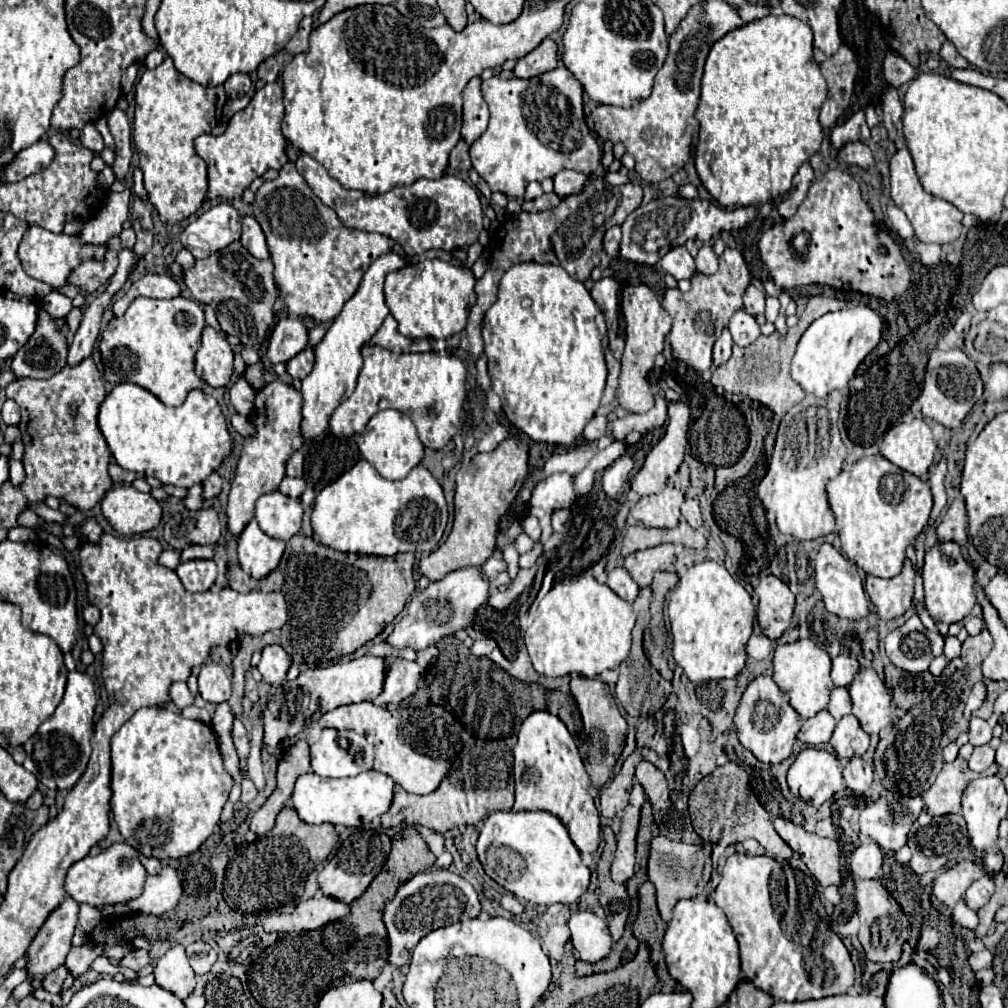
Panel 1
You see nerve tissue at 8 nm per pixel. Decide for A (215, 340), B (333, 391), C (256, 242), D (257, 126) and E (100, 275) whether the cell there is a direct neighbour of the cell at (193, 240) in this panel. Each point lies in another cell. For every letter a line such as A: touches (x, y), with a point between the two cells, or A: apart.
A: apart
B: apart
C: touches (241, 229)
D: touches (223, 199)
E: apart

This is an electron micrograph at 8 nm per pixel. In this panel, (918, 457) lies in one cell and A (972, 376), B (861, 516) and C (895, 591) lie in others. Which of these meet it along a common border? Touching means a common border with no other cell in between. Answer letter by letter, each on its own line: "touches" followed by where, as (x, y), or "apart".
A: touches (926, 416)
B: touches (903, 469)
C: apart

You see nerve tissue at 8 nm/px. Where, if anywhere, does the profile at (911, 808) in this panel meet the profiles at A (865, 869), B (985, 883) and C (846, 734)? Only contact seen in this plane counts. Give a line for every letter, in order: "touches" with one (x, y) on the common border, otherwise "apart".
A: touches (879, 847)
B: apart
C: apart

